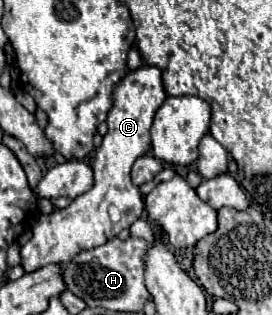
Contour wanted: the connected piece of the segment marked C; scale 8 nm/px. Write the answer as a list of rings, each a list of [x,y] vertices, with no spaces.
[[[142,66],[134,72],[128,72],[122,82],[116,86],[114,90],[114,106],[108,112],[108,132],[102,140],[102,146],[96,150],[94,162],[92,162],[92,170],[94,170],[94,186],[80,194],[78,198],[72,200],[72,204],[68,208],[62,210],[54,210],[48,216],[40,216],[36,220],[36,224],[32,226],[32,238],[20,248],[20,256],[22,256],[22,268],[24,272],[36,272],[40,270],[40,266],[48,266],[48,264],[64,264],[70,262],[76,254],[80,254],[80,250],[92,250],[92,246],[100,246],[104,242],[108,242],[108,238],[114,238],[120,234],[120,230],[130,228],[130,224],[134,224],[142,212],[144,212],[144,198],[140,194],[140,190],[132,184],[132,164],[134,160],[138,160],[140,156],[150,152],[150,128],[152,128],[152,120],[156,110],[164,104],[166,100],[166,92],[162,86],[162,76],[160,70],[154,66]]]

